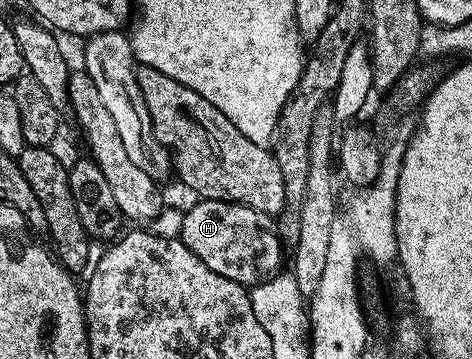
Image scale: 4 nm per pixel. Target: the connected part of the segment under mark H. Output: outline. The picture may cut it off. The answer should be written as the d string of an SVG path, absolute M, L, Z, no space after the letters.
M198 199L195 202L190 210L182 213L181 241L200 263L204 263L204 267L212 267L216 275L224 275L224 279L232 279L247 287L253 286L260 277L258 244L262 241L262 233L258 230L259 213L231 201Z

